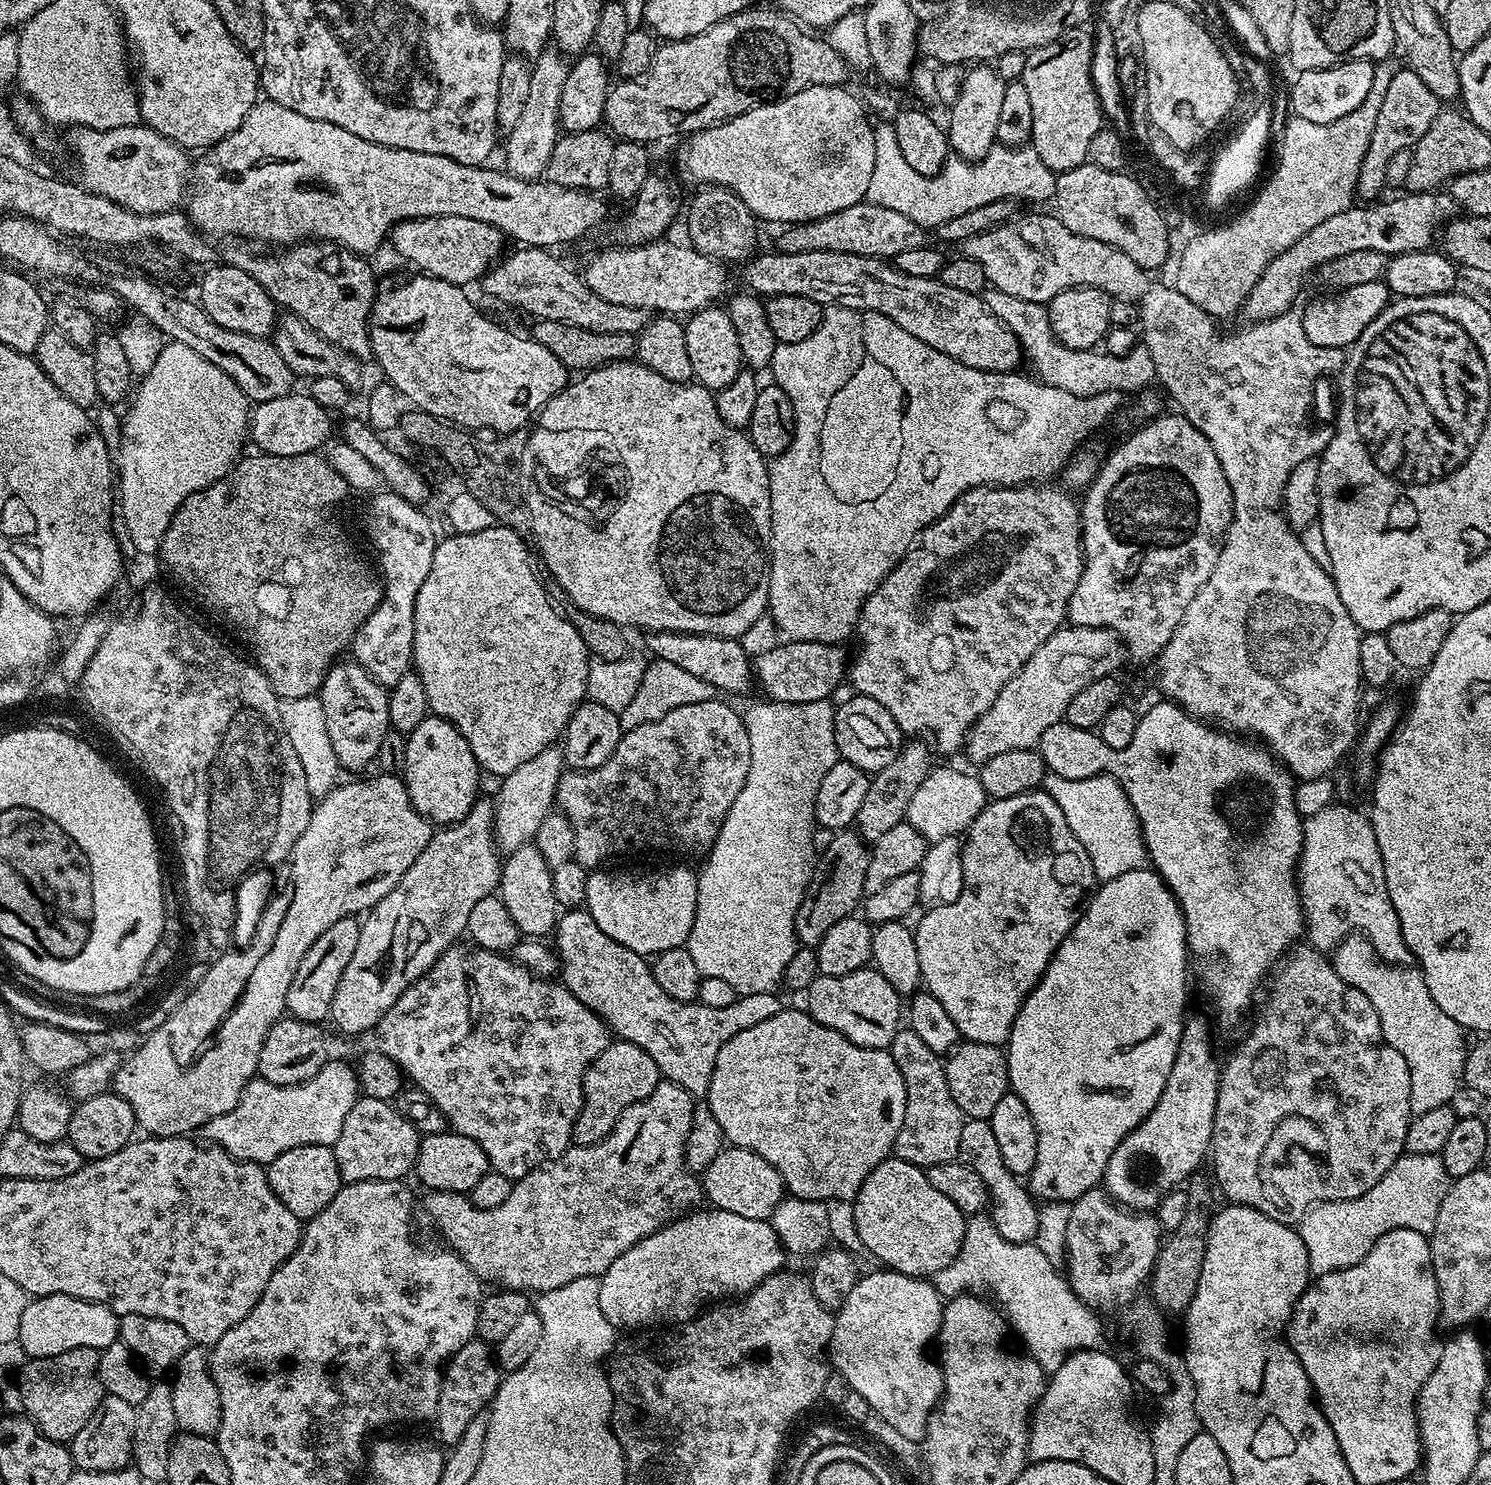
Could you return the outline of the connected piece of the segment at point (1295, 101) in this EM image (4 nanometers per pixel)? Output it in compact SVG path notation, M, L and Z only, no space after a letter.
M1347 60L1331 64L1329 68L1301 72L1292 84L1291 115L1319 124L1338 122L1338 118L1346 118L1346 114L1358 110L1358 106L1366 102L1366 94L1370 94L1370 86L1374 86L1375 73L1376 64L1370 60Z

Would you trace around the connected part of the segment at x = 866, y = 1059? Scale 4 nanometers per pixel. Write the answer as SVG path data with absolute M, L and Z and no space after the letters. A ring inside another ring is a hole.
M782 1010L774 1014L774 1018L766 1018L766 1022L758 1022L758 1026L750 1026L750 1030L742 1030L718 1050L718 1062L714 1062L714 1074L710 1078L706 1106L718 1118L718 1126L722 1126L725 1141L729 1145L745 1148L770 1162L778 1174L782 1174L784 1187L797 1200L855 1200L862 1182L866 1182L868 1172L874 1170L883 1160L893 1155L892 1147L898 1138L898 1130L902 1130L902 1122L906 1118L906 1086L902 1082L902 1074L898 1074L898 1066L894 1066L891 1051L882 1048L863 1048L850 1042L838 1030L830 1030L830 1026L822 1026L807 1011L788 1012Z

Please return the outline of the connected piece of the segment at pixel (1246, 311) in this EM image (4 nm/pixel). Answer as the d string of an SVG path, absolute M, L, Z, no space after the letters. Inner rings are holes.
M1444 190L1408 192L1401 200L1383 200L1360 206L1364 208L1353 206L1342 210L1342 214L1333 214L1331 218L1326 218L1326 222L1318 222L1314 230L1302 234L1294 246L1275 256L1244 300L1242 316L1245 316L1245 321L1269 320L1289 311L1304 288L1304 279L1311 272L1313 275L1326 262L1342 258L1342 254L1357 250L1378 250L1383 256L1391 258L1403 252L1429 251L1433 247L1432 235L1436 227L1438 232L1458 212L1456 201Z

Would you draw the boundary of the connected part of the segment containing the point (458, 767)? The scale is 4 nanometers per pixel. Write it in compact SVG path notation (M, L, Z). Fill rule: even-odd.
M429 714L422 722L418 722L418 730L407 733L402 779L412 808L418 810L418 814L422 814L433 825L456 824L466 818L466 814L470 814L478 799L476 791L480 788L480 776L482 777L481 766L474 758L466 738L462 738L460 731L448 720Z

